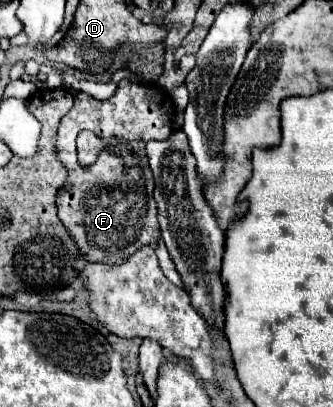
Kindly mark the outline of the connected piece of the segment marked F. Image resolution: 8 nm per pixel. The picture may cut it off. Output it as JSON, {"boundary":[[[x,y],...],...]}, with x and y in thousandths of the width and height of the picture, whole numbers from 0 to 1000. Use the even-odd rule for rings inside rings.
{"boundary":[[[360,197],[354,221],[324,246],[288,246],[252,226],[234,226],[222,236],[216,270],[180,295],[174,310],[174,339],[168,339],[171,388],[204,413],[204,442],[192,462],[174,472],[174,531],[186,550],[210,565],[210,575],[228,585],[240,624],[264,629],[270,644],[306,644],[306,649],[360,649],[390,624],[402,624],[432,600],[468,600],[480,590],[480,560],[468,541],[468,496],[456,486],[462,442],[456,418],[444,408],[438,388],[438,349],[444,344],[498,344],[523,310],[523,251],[505,226],[468,216],[462,206],[414,206],[390,197]],[[276,319],[294,339],[312,344],[306,383],[288,393],[288,403],[246,413],[234,403],[228,373],[228,339],[234,324]]]}

